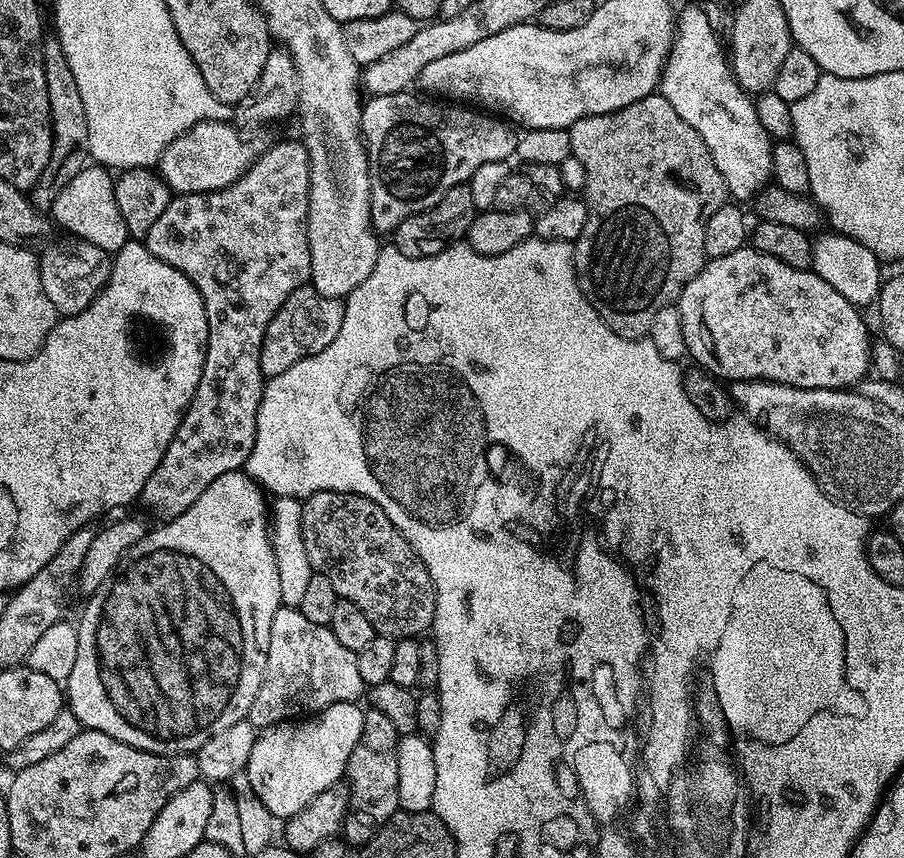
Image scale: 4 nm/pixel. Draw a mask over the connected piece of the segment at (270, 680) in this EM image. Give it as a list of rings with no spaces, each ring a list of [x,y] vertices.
[[[281,606],[270,625],[270,650],[266,654],[262,686],[258,686],[246,718],[263,730],[285,720],[313,715],[338,702],[359,701],[365,692],[356,653],[346,650],[328,625],[309,622],[299,607]]]

